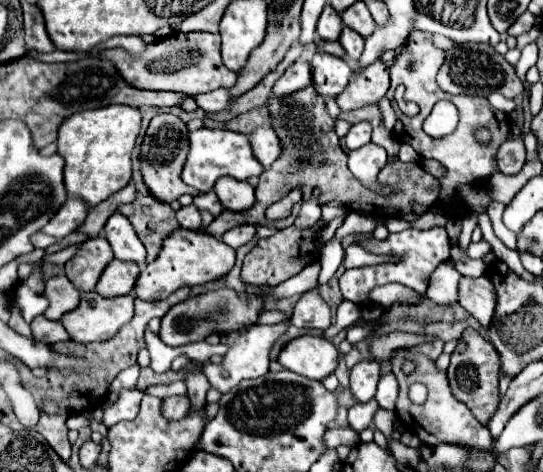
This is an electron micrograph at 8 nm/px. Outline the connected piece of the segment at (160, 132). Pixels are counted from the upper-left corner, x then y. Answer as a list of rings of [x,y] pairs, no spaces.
[[[157,114],[145,134],[145,140],[141,144],[141,170],[143,170],[143,178],[145,184],[149,188],[149,192],[153,196],[157,196],[157,200],[169,204],[173,200],[177,200],[183,194],[191,194],[197,192],[195,188],[189,188],[183,180],[181,180],[181,168],[185,164],[185,156],[189,152],[189,140],[187,140],[187,126],[173,114]]]

